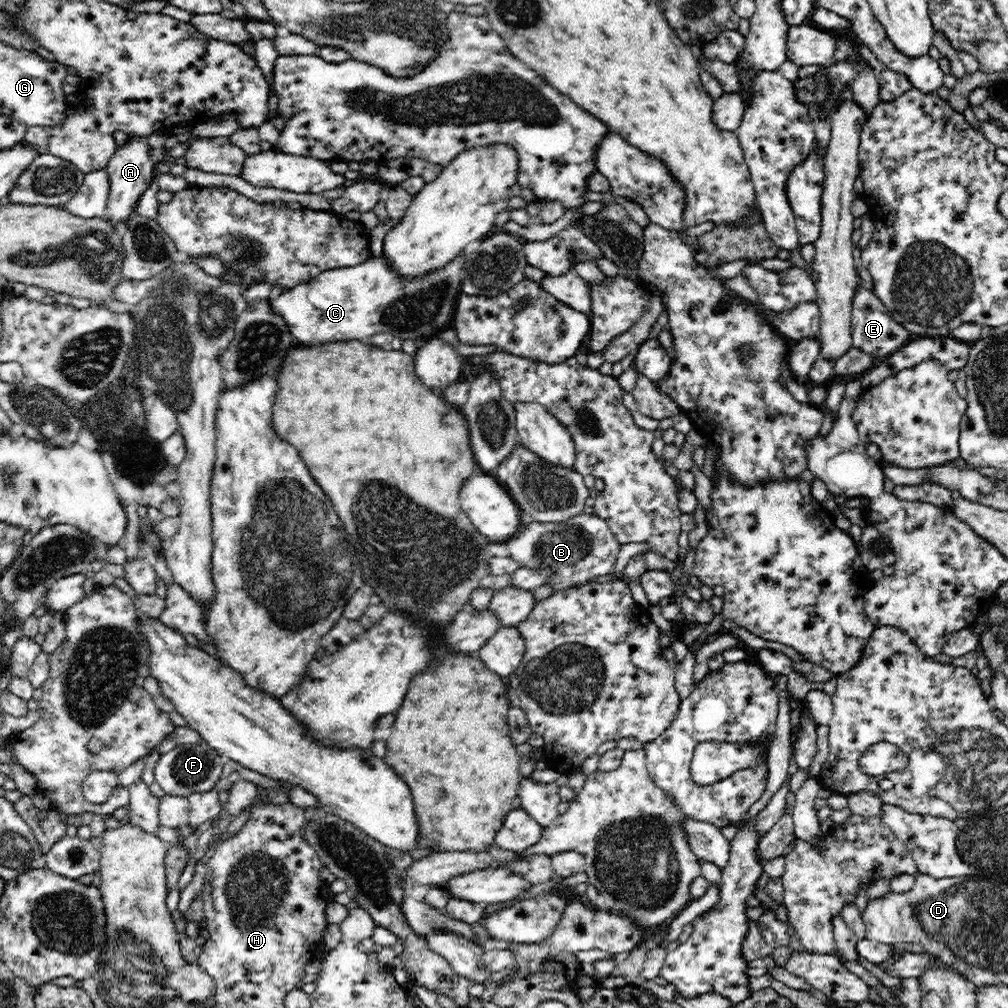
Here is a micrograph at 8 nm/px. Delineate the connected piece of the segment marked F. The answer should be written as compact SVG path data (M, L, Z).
M206 741L198 745L176 745L160 755L154 766L155 782L168 796L187 798L194 792L206 792L215 788L227 758L220 756Z

